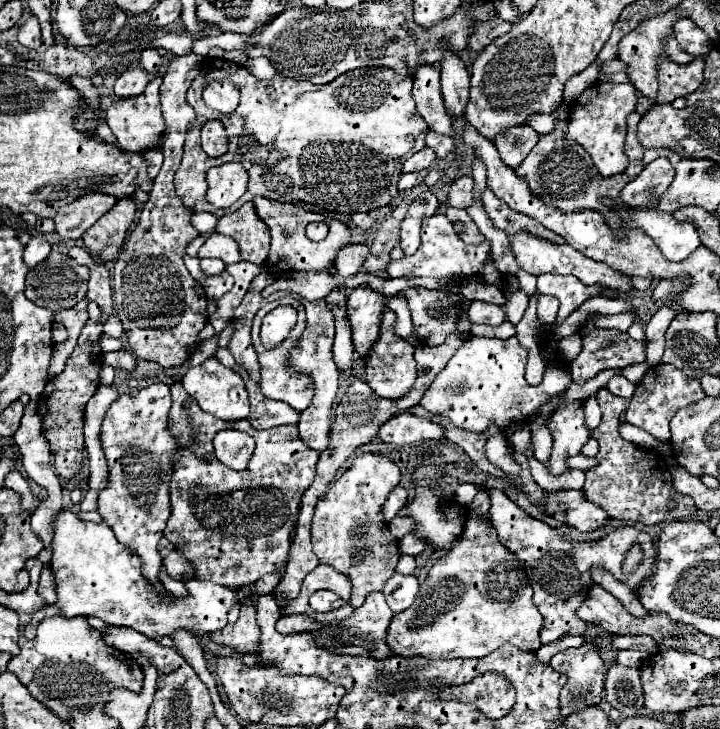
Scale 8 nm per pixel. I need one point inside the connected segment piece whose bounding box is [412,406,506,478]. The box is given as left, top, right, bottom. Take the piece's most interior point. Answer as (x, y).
(472, 443)

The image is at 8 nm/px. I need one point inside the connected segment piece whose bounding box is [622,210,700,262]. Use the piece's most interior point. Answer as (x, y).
(677, 240)

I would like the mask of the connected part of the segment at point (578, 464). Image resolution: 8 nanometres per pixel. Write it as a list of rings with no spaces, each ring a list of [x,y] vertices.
[[[578,454],[578,456],[570,458],[570,468],[578,468],[578,470],[584,470],[584,472],[592,470],[596,464],[598,464],[598,458],[588,458],[584,454]]]

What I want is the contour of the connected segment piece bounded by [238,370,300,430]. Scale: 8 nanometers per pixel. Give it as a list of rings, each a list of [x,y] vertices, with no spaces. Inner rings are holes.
[[[240,370],[238,374],[244,378],[248,394],[250,394],[250,406],[252,408],[250,408],[248,420],[254,428],[266,430],[266,428],[274,428],[274,426],[282,426],[282,424],[298,424],[300,412],[290,408],[286,402],[266,398],[260,392],[260,384],[254,382],[246,370]]]

